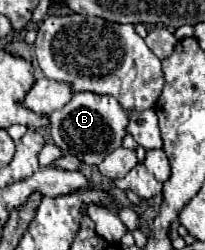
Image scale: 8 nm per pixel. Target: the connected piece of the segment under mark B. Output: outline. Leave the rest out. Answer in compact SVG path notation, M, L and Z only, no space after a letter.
M76 93L60 111L50 115L50 123L52 139L62 153L70 153L88 165L100 165L108 153L122 145L122 139L126 137L128 115L110 95Z

